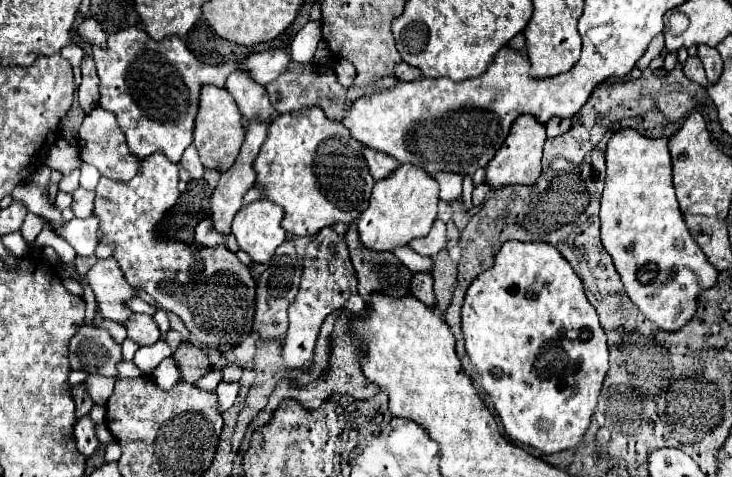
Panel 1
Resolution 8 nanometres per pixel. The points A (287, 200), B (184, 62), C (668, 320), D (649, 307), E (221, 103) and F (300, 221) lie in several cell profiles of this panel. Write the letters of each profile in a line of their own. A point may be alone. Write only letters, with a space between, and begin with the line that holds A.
A F
B
C D
E

